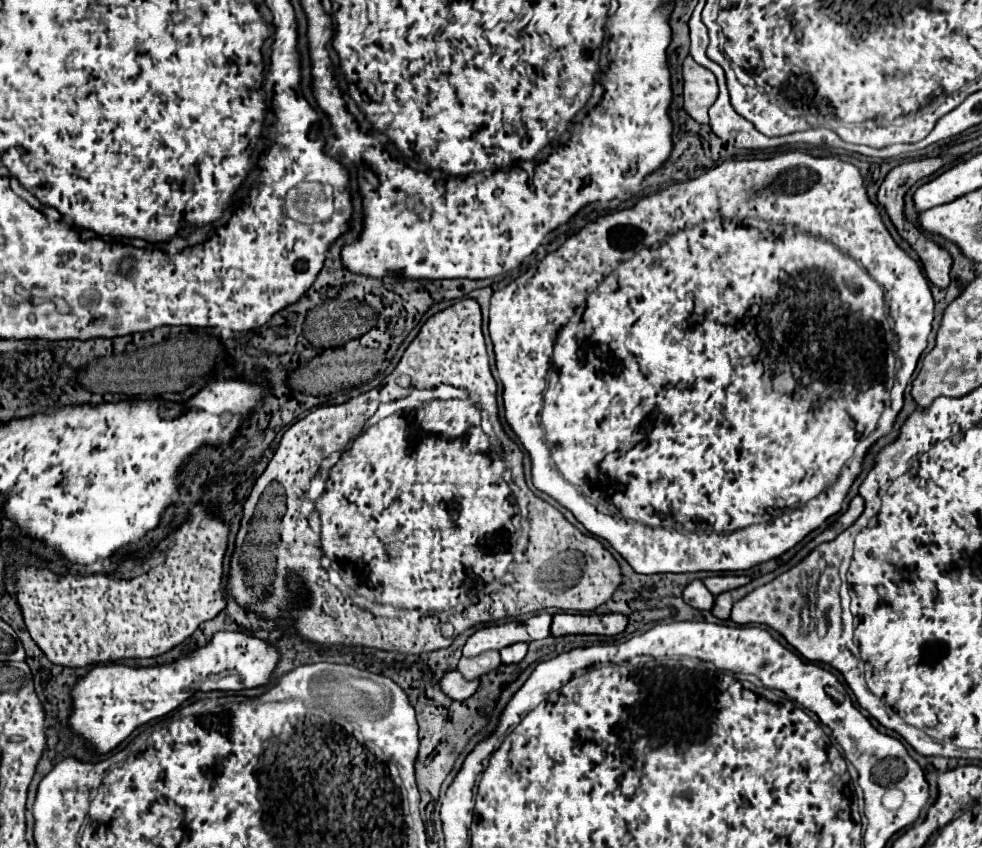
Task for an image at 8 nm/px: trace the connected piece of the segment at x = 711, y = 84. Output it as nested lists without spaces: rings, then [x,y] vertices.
[[[686,56],[682,66],[684,76],[684,110],[700,124],[708,124],[708,108],[716,102],[716,76]]]

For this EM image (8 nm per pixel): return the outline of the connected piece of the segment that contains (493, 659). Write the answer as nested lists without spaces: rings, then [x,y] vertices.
[[[484,652],[482,656],[474,656],[474,658],[460,658],[458,662],[458,672],[466,678],[466,680],[476,680],[492,670],[496,670],[500,666],[500,654],[498,652]]]

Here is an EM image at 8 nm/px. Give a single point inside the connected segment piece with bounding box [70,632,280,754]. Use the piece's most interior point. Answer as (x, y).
(110, 701)

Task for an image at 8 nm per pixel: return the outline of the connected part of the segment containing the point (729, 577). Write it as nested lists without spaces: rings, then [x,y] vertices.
[[[716,574],[716,576],[708,576],[704,578],[704,586],[716,596],[728,590],[734,590],[738,586],[748,584],[752,578],[750,576],[736,576],[736,574]]]

